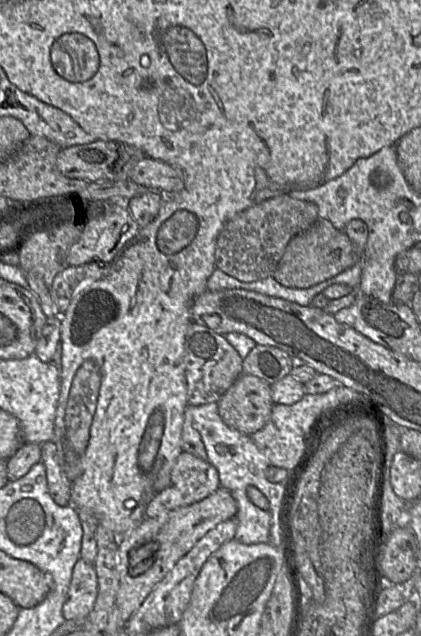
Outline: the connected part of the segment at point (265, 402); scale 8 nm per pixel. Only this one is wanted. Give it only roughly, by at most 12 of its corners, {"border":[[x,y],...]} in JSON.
{"border":[[242,373],[217,404],[250,436],[270,419],[271,385]]}

